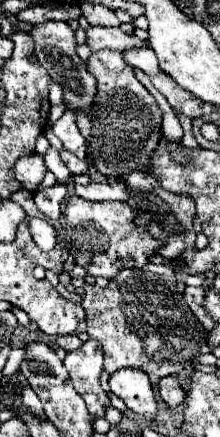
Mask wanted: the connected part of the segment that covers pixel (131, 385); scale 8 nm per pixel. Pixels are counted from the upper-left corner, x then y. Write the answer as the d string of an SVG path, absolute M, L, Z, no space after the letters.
M123 368L109 376L109 390L119 396L125 406L147 420L153 420L157 414L157 400L151 388L151 382L143 370Z

